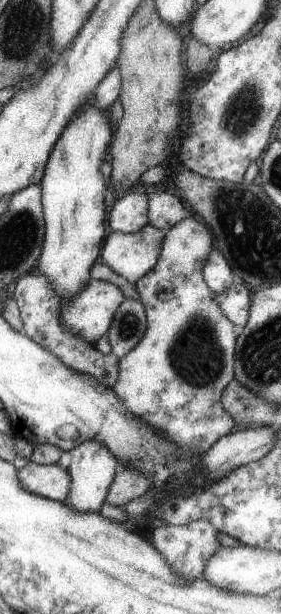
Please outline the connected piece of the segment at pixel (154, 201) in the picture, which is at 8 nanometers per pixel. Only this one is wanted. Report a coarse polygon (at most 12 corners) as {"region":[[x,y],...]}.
{"region":[[170,192],[149,194],[149,222],[168,232],[192,214]]}

